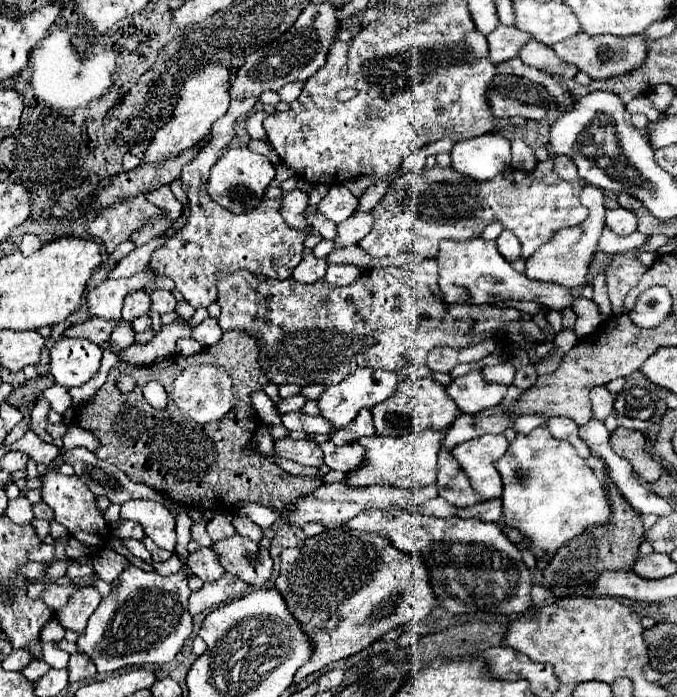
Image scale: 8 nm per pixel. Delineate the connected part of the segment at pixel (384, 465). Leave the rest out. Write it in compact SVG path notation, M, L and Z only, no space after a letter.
M434 430L410 432L410 434L398 436L398 438L386 438L386 436L376 436L376 434L360 438L358 442L362 446L366 446L368 454L364 458L362 468L348 474L348 484L352 484L352 486L372 486L380 480L386 480L392 486L412 488L412 490L434 484L436 482L436 472L438 472L436 454L442 446L442 440L444 440L444 434L434 432Z

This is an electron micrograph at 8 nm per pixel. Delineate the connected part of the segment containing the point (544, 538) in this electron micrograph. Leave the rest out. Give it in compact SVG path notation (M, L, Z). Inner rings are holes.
M546 424L532 430L530 434L516 434L504 456L496 462L496 468L504 482L504 494L502 494L504 522L512 528L518 528L530 540L536 558L542 558L544 554L554 554L568 540L582 534L584 528L594 524L606 524L610 518L608 492L602 486L602 482L586 466L584 458L580 458L574 452L574 446L570 446L570 442L556 440L550 436Z

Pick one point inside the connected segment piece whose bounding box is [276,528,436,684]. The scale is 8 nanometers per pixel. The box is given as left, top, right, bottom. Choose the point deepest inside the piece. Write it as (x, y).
(347, 588)

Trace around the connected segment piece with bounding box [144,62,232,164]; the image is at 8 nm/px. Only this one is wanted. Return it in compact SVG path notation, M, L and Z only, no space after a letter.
M210 62L206 64L198 74L192 74L190 78L184 80L180 94L178 94L178 104L172 112L172 118L158 129L146 150L144 162L146 164L154 164L154 162L162 162L168 156L176 156L188 148L192 148L194 144L198 144L200 140L204 140L210 134L212 124L226 114L228 104L230 104L230 78L232 78L232 70L224 64L218 62Z

